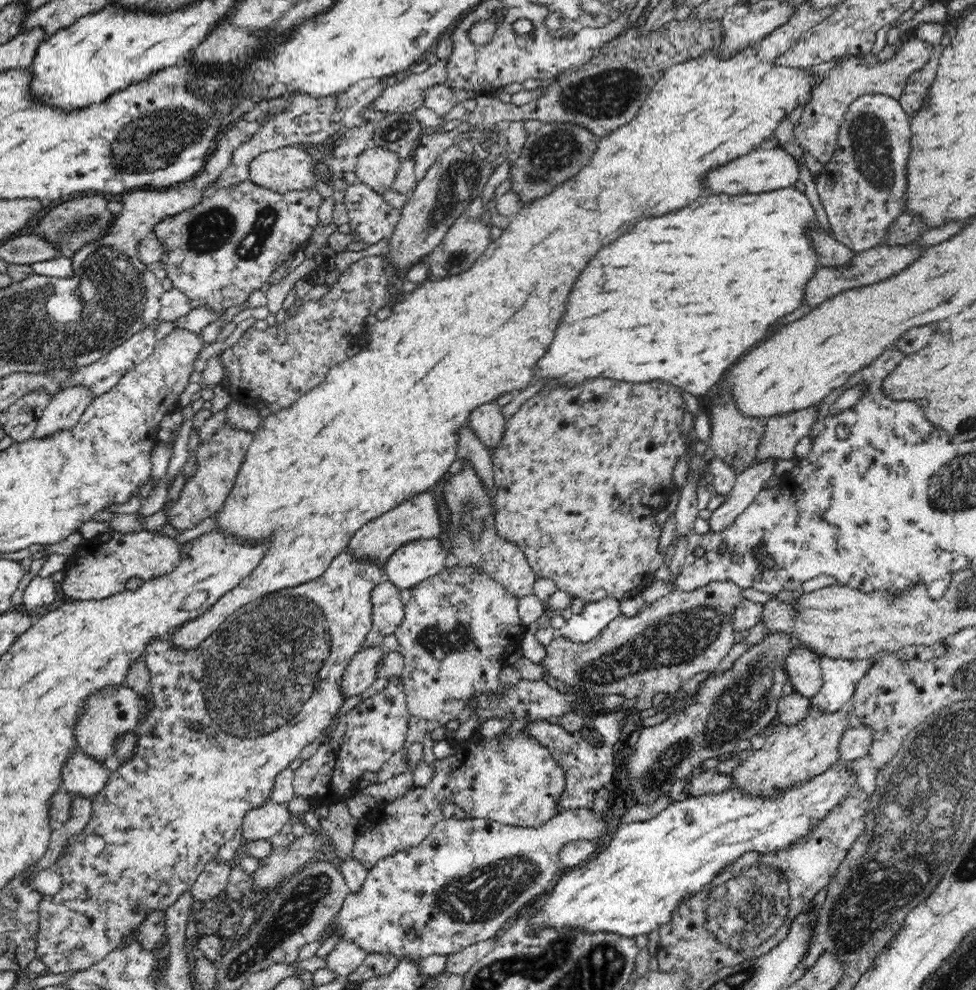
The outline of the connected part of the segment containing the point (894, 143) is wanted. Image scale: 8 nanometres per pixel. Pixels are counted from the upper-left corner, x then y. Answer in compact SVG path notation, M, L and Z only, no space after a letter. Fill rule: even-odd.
M874 93L852 101L840 128L836 153L826 168L822 168L819 172L819 176L830 178L834 182L832 188L818 188L833 236L854 254L882 246L889 235L891 224L906 208L906 164L910 156L910 138L912 138L910 120L912 117L906 114L899 101L886 95Z

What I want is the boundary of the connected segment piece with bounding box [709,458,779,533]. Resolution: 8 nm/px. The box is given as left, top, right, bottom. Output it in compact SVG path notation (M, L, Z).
M764 458L762 462L756 462L737 476L736 484L726 495L724 503L709 519L711 530L715 530L716 533L725 530L736 520L740 512L752 504L756 495L764 489L765 482L776 477L775 468L778 461L779 458Z

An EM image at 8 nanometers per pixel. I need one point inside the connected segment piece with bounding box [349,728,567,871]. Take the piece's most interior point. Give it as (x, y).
(514, 780)

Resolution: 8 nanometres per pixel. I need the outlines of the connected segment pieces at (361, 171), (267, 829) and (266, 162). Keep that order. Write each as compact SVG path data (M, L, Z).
M371 145L358 156L355 171L361 183L376 193L386 194L393 190L403 164L398 154Z
M269 800L258 808L249 810L241 823L241 842L270 840L276 836L282 826L291 820L287 803L274 803Z
M281 147L252 160L250 180L278 193L310 190L320 180L319 163L319 155L313 148Z

